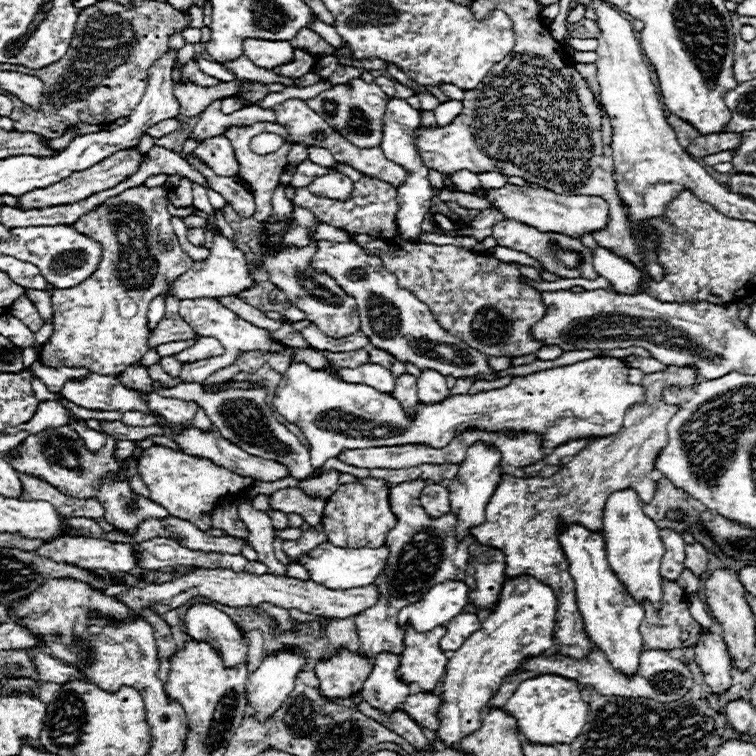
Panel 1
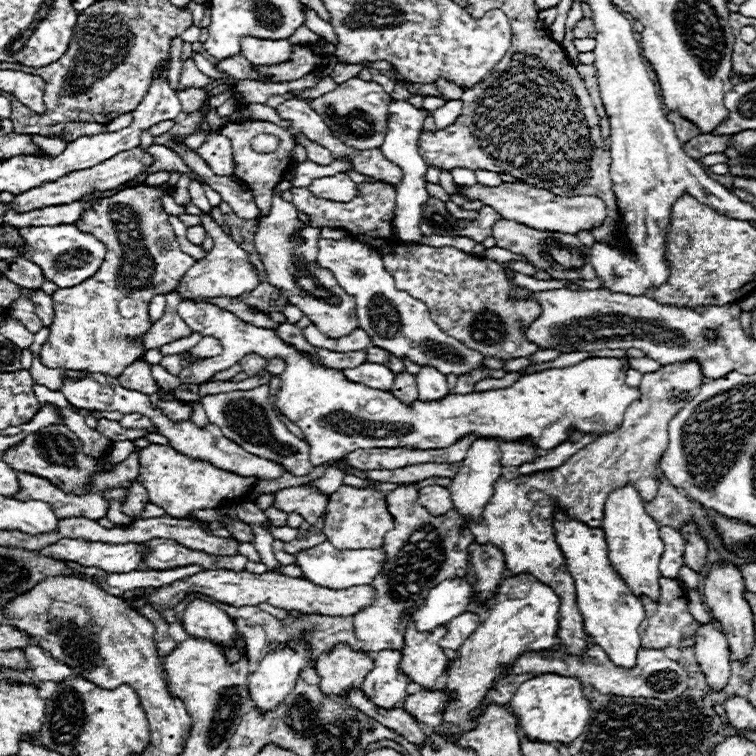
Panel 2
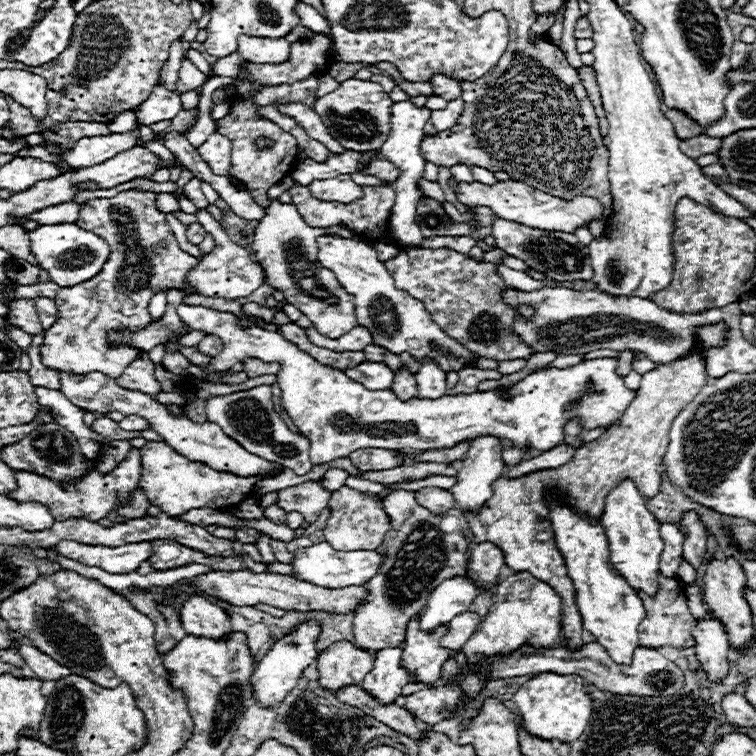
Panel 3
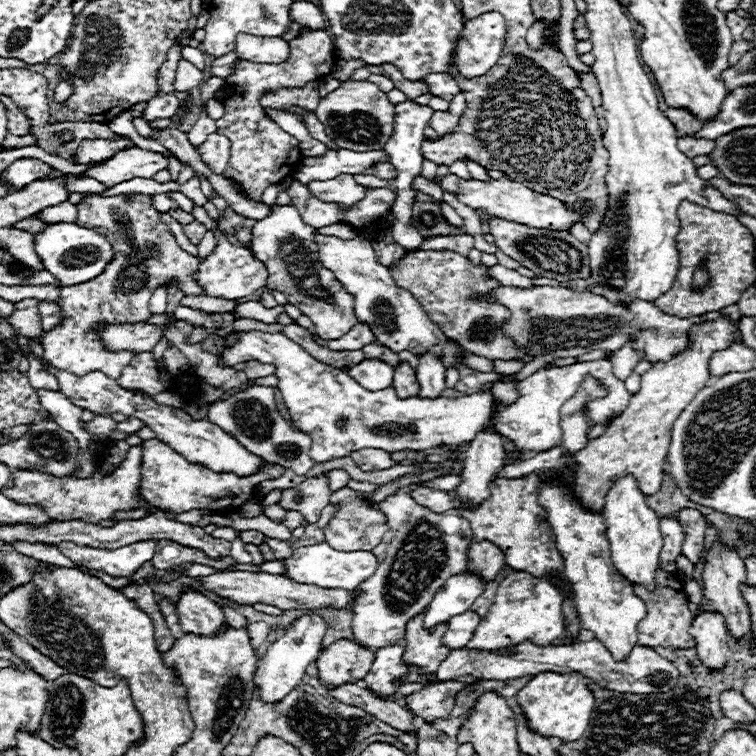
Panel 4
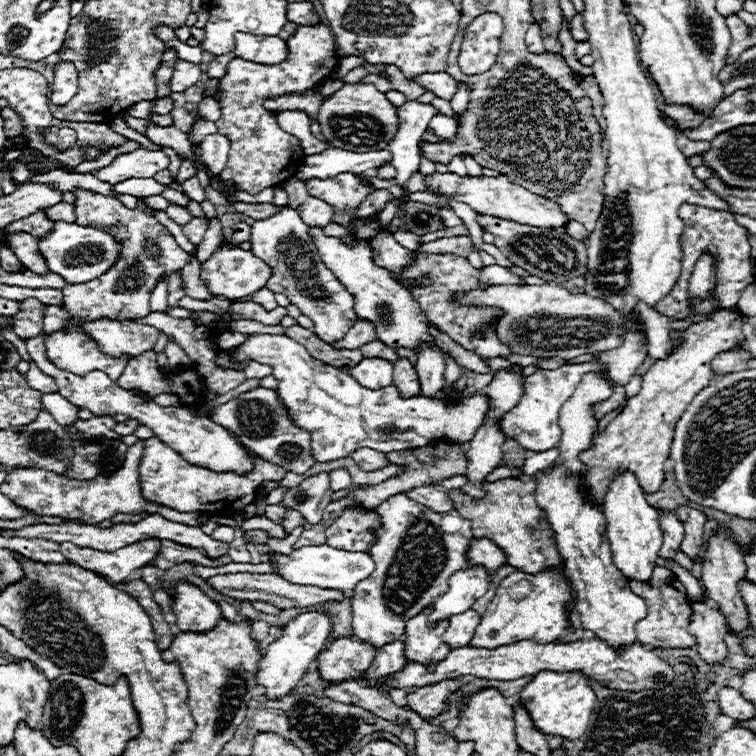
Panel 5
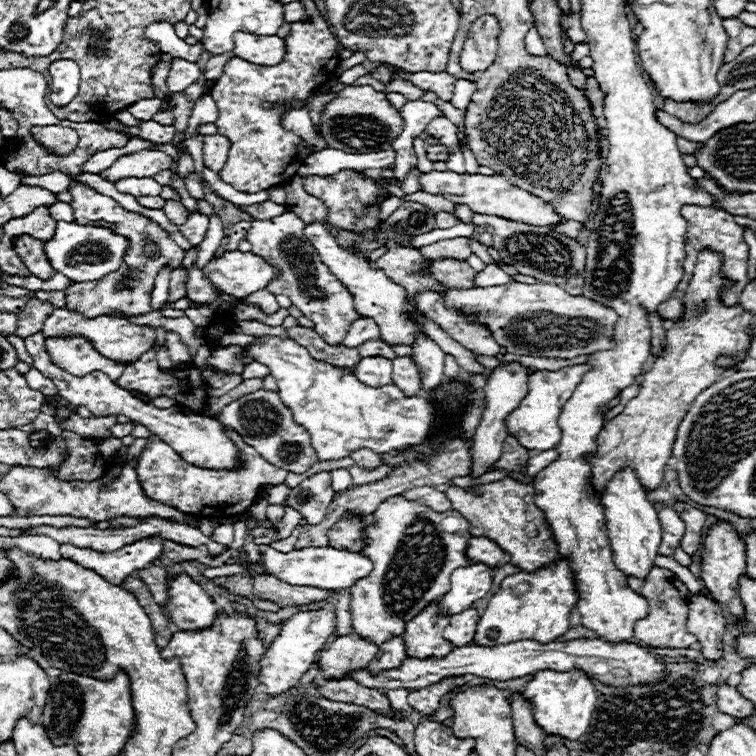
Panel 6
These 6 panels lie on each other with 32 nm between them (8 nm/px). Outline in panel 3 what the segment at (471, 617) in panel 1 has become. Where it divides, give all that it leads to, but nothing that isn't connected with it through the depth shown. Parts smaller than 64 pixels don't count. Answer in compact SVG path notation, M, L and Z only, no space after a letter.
M464 612L456 618L452 618L452 622L448 622L448 632L446 636L442 636L440 646L446 646L448 650L460 650L464 646L464 642L474 634L474 630L480 624L480 616L474 612Z

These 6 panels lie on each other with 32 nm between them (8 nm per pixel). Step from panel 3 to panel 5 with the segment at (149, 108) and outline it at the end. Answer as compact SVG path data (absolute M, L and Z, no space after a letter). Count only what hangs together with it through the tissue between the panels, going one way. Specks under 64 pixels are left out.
M172 96L156 98L150 112L152 112L152 116L154 116L154 114L172 114L172 112L174 112L174 100L172 100Z

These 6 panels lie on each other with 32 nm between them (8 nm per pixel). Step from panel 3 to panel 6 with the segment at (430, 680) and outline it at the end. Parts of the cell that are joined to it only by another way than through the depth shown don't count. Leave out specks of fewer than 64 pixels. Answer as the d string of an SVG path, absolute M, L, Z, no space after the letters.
M432 602L426 610L422 610L418 616L414 616L410 622L406 622L406 632L402 634L406 656L408 658L444 658L452 646L442 638L444 628L448 626L450 616L434 616L436 614L436 602Z

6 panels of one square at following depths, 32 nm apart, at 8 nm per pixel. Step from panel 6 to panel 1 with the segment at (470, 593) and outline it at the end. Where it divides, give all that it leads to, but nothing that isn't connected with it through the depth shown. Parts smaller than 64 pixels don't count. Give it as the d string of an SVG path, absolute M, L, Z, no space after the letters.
M444 582L434 588L430 588L420 602L406 606L398 614L398 626L414 626L416 632L430 632L436 626L448 624L454 616L460 614L460 610L468 604L468 586L464 582Z

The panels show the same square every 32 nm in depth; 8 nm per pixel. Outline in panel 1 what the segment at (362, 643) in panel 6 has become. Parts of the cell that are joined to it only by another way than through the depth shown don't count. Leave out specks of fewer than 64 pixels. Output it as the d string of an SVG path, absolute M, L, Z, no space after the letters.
M340 650L334 658L316 664L316 678L320 680L318 690L326 700L352 698L362 690L370 672L372 664L368 658Z

